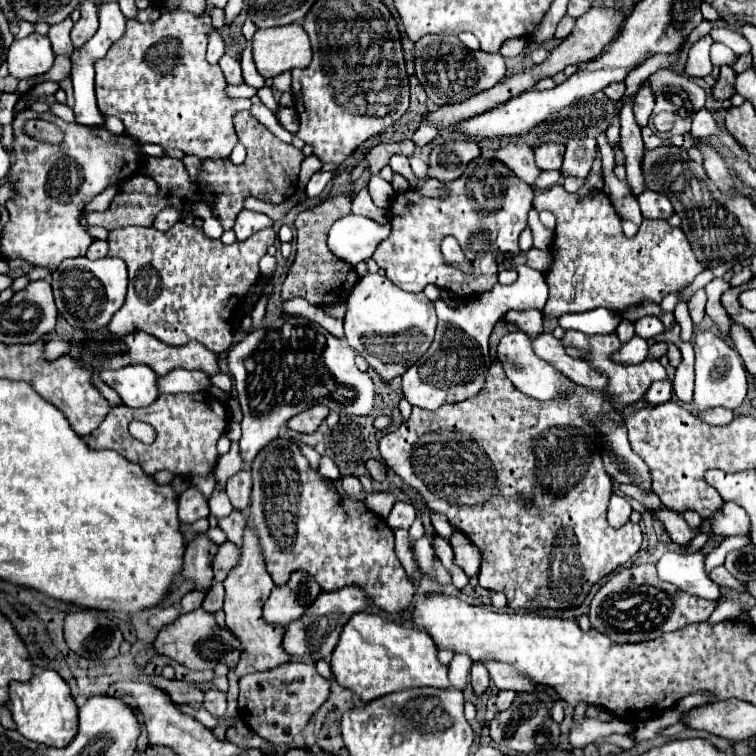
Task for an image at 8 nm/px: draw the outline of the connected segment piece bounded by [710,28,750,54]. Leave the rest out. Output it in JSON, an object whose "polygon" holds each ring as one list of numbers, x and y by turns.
{"polygon":[[712,28,710,36,714,40,720,40,724,42,728,48,732,48,736,54,742,54,742,52,750,52,750,44,748,40,740,34,740,32,734,32,734,30,728,30,728,28]]}

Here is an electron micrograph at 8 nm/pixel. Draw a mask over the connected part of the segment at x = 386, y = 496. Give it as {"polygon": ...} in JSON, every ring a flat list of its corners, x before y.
{"polygon":[[377,492,366,496,362,499,364,505,380,518,386,519,392,510,396,500,389,492]]}

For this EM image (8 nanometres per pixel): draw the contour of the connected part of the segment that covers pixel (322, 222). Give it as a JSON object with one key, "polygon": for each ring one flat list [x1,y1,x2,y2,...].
{"polygon":[[346,168,334,188,332,188,332,194,326,202,322,202,320,206,312,208,310,212,304,212,296,218,296,228,298,228,298,236,296,236,296,244,298,244,298,252,296,252,296,260,284,280,284,294,282,294,282,300,290,300,290,298,304,298,308,300,310,304,314,306,322,306,330,300,336,298,336,294,330,294,330,292,336,292,338,286,342,286,346,282,346,274,352,270,348,264,340,262,336,256,332,256,332,252,328,250,326,246,326,236,328,236,328,230,330,226,334,224,334,220,350,214,350,192,352,192,352,182,350,182,350,170,352,168]]}

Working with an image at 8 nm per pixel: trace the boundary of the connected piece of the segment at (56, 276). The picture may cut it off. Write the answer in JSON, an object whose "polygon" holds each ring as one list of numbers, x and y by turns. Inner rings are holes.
{"polygon":[[86,256,68,258,52,272,52,290,54,290,58,312,66,318,70,326,82,328,82,330,98,330,98,328,108,326,114,312,124,304,126,286,128,286,126,264,120,258,110,258,110,256,102,260,88,260],[62,276,82,278,80,284,74,288,78,290,76,294,62,296]]}

